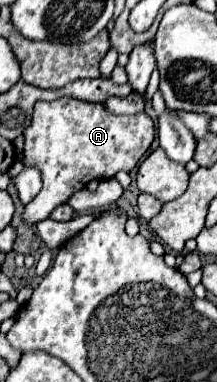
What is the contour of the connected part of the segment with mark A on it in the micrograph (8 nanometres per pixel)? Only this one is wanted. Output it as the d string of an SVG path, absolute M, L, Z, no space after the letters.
M61 97L57 101L41 101L33 111L33 121L25 135L25 159L37 163L43 173L43 189L39 195L29 201L23 209L23 221L35 225L51 215L51 211L63 205L75 191L83 189L91 179L111 179L119 171L133 171L139 159L147 153L153 141L153 121L147 113L137 115L113 115L105 109L103 103L87 103L71 97Z

